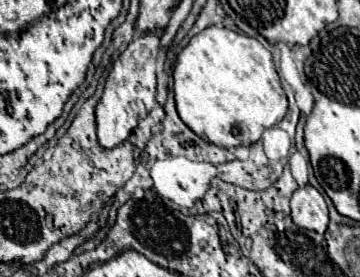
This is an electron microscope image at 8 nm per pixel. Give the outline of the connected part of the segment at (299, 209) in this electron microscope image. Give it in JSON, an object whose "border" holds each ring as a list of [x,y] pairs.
{"border":[[[300,187],[292,195],[292,221],[302,229],[324,233],[328,227],[328,207],[324,197],[312,187]]]}

